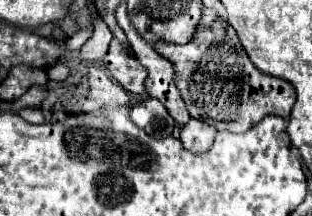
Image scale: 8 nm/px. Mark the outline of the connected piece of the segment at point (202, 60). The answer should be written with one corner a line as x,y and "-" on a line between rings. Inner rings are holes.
217,23
209,29
203,29
199,25
197,33
193,35
193,39
187,45
157,45
155,51
175,65
175,83
181,91
181,97
185,99
189,115
207,121
217,131
243,133
243,131
251,129
253,125
257,125
265,115
287,117
291,113
291,107
295,103
295,89
289,85
289,81
281,81
279,77
269,77
267,73
261,73
247,57
245,49
241,47
241,43
237,39
237,33
231,27
223,27
-
213,41
225,41
225,43
213,51
213,47
215,47

